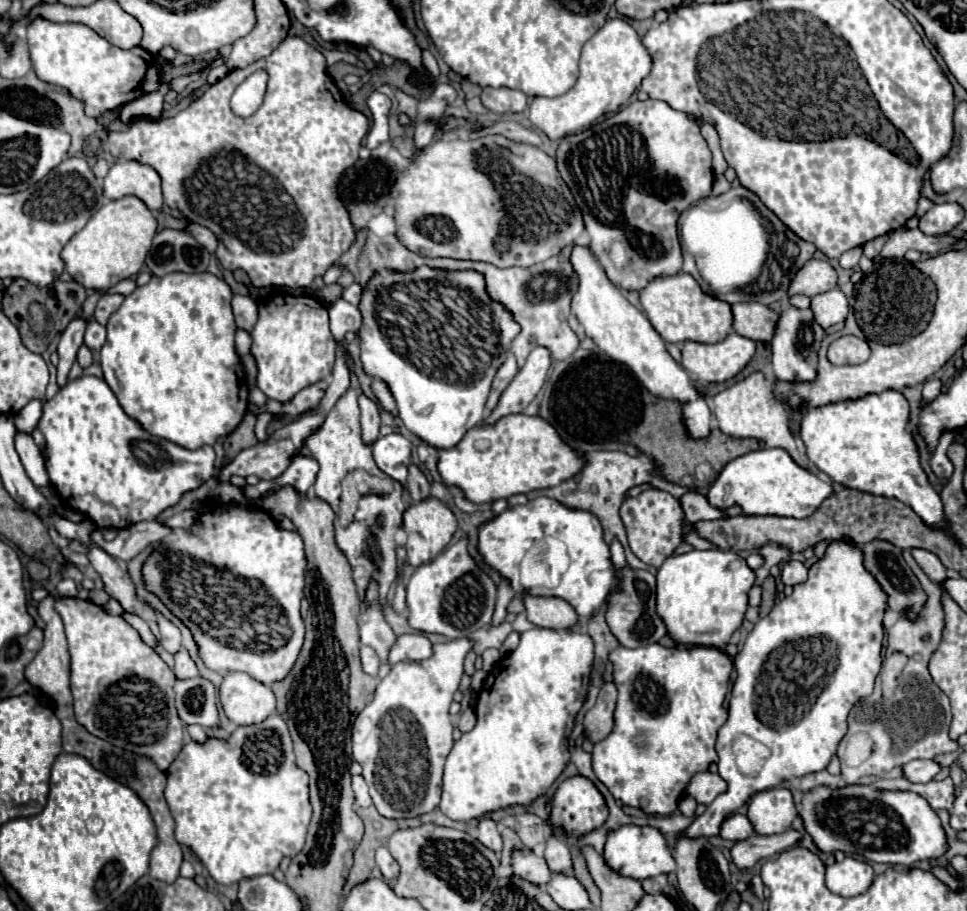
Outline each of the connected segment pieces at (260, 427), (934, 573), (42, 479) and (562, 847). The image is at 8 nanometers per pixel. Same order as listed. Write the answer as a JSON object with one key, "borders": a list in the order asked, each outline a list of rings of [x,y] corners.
{"borders":[[[[267,412],[261,413],[259,416],[257,416],[255,434],[259,440],[267,440],[267,427],[271,417],[272,416]]],[[[913,548],[911,554],[913,554],[913,558],[917,560],[917,564],[925,570],[925,574],[927,574],[933,582],[943,582],[943,580],[949,576],[947,568],[941,564],[941,560],[939,560],[933,552],[927,552],[927,550],[923,550],[923,548]]],[[[19,430],[15,434],[15,448],[17,448],[17,454],[23,462],[27,476],[35,482],[35,486],[47,486],[49,480],[47,480],[47,472],[45,472],[45,462],[41,458],[39,446],[33,442],[33,438]]],[[[551,834],[545,842],[545,860],[547,860],[547,866],[549,870],[555,874],[555,872],[571,872],[571,854],[569,854],[569,848],[565,844],[565,838],[557,836],[557,834]]]]}

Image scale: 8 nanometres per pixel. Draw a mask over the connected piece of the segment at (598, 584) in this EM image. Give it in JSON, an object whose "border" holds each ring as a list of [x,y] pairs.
{"border":[[[539,496],[535,500],[529,500],[527,504],[509,506],[501,514],[493,516],[491,520],[481,522],[477,550],[487,566],[497,570],[499,576],[507,578],[515,592],[521,592],[519,590],[521,560],[527,556],[527,552],[533,546],[537,546],[545,538],[555,538],[565,544],[569,566],[561,574],[555,588],[529,588],[529,594],[533,592],[533,594],[549,596],[551,592],[555,592],[557,598],[567,600],[575,608],[579,618],[589,618],[603,604],[615,580],[609,546],[603,540],[603,528],[599,524],[599,518],[593,512],[567,508],[565,504],[559,504],[557,500]]]}

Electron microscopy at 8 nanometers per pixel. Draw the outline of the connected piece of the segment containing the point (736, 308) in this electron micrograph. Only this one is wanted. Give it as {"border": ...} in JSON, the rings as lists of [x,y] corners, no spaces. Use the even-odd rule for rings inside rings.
{"border":[[[759,302],[733,304],[733,316],[733,330],[737,334],[765,344],[771,342],[771,336],[775,334],[775,324],[779,322],[779,314]]]}

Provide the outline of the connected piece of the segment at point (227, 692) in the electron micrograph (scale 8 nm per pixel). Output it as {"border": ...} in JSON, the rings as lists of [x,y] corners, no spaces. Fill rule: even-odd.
{"border":[[[229,672],[219,688],[225,716],[235,724],[259,724],[275,712],[275,694],[245,672]]]}

